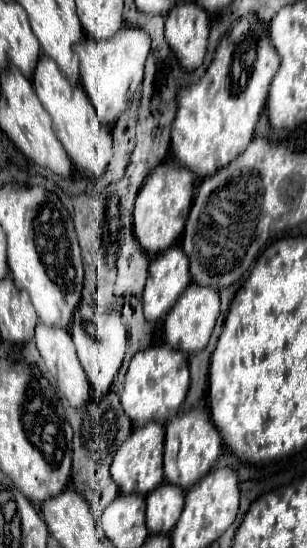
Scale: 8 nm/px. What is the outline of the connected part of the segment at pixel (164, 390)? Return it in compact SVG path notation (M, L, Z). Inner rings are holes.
M158 343L148 349L138 351L132 357L130 367L126 371L124 387L120 391L120 401L122 401L126 415L132 419L134 425L142 427L148 421L164 423L178 413L178 409L186 397L188 383L190 383L190 377L188 377L186 355L180 351L174 351L166 343Z

